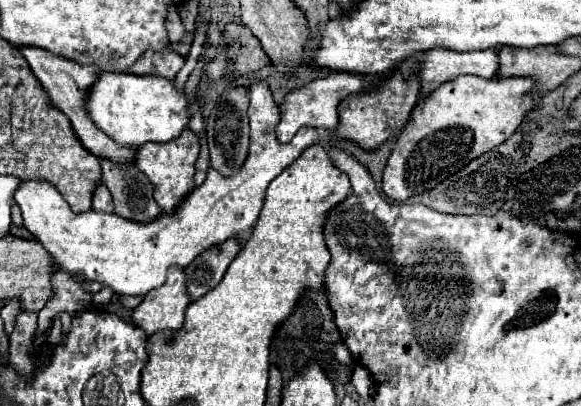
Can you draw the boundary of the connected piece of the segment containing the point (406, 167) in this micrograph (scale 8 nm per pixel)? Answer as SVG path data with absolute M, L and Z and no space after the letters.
M459 76L437 88L423 104L413 108L409 124L399 134L383 172L383 192L393 200L423 194L483 152L501 144L535 106L535 98L529 96L531 84L535 82L527 78L485 80Z

